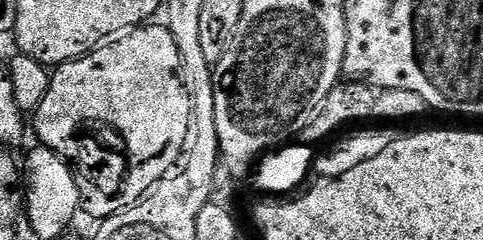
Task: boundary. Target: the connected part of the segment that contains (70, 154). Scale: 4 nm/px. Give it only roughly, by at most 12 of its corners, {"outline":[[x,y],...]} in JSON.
{"outline":[[167,27],[59,65],[36,136],[83,215],[140,203],[190,140]]}

